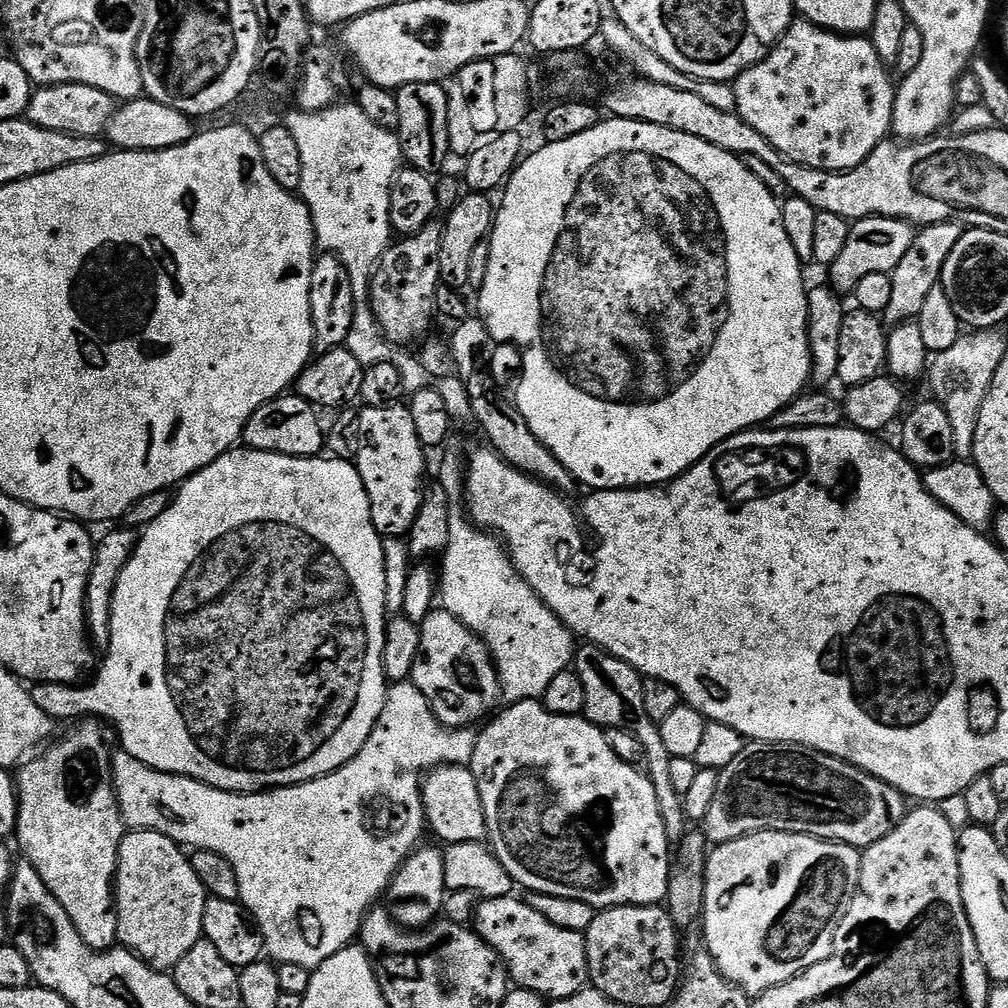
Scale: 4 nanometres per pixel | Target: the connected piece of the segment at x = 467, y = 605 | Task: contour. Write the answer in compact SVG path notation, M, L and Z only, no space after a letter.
M449 447L448 453L444 456L444 461L440 464L440 480L438 480L439 487L444 489L444 492L448 496L448 521L450 522L450 534L448 535L448 545L444 547L442 553L442 559L444 559L444 565L438 568L438 600L442 605L443 611L454 614L454 618L458 618L466 625L472 632L475 632L477 636L483 640L484 645L488 647L488 652L492 656L492 661L496 663L496 673L500 679L500 691L502 693L502 700L505 705L517 704L523 700L540 700L544 695L546 686L550 686L550 682L554 682L554 678L558 678L558 674L569 671L570 665L574 660L574 633L562 623L556 615L554 615L549 608L544 605L542 598L536 594L530 585L520 576L515 566L512 565L512 557L508 555L505 545L501 543L495 535L489 534L487 531L481 530L477 525L473 524L467 511L464 495L464 482L466 479L466 460L456 448Z

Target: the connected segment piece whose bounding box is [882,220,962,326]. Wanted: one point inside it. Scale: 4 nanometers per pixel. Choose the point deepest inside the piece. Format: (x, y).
(919, 272)

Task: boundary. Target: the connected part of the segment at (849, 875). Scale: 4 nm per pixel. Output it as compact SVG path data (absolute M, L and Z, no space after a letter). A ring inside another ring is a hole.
M751 832L737 840L725 844L717 844L709 851L704 866L704 881L706 894L704 895L704 914L702 929L706 950L714 958L718 970L731 984L737 984L742 991L749 994L759 994L770 990L779 984L793 980L800 972L805 972L810 966L827 960L833 955L836 947L836 935L842 918L848 912L848 907L860 887L860 857L861 849L851 848L849 844L838 844L834 840L819 840L816 836L807 836L801 832Z

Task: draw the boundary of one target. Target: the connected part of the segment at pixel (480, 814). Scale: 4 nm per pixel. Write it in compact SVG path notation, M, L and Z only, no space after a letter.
M444 764L431 769L422 780L424 818L430 832L445 845L481 843L487 837L488 823L482 806L482 794L474 782L471 767L463 764Z

